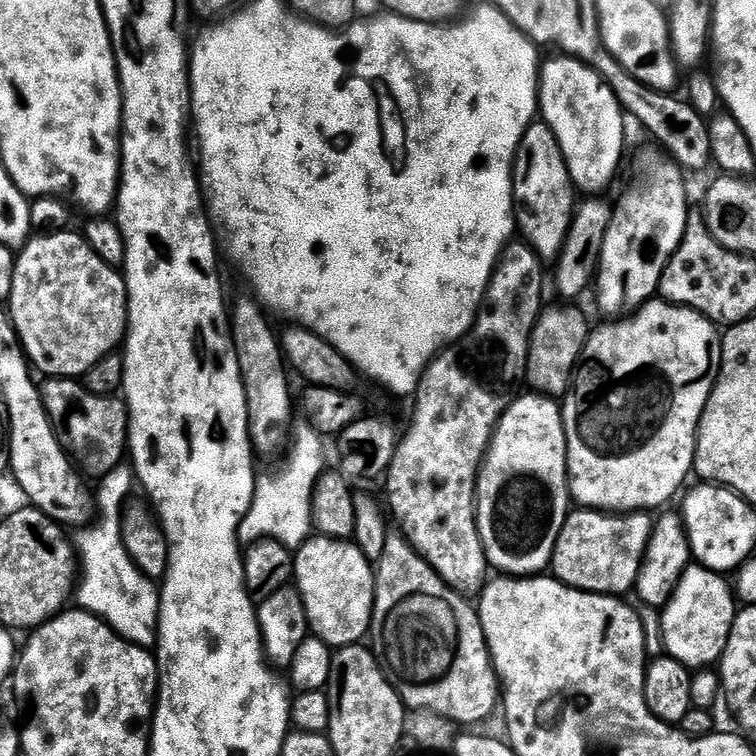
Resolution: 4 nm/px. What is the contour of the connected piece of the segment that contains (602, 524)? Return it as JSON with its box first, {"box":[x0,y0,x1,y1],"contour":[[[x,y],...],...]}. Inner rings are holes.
{"box":[550,510,625,597],"contour":[[[595,510],[569,511],[554,546],[550,572],[563,584],[583,592],[623,597],[625,593],[620,588],[620,514]]]}

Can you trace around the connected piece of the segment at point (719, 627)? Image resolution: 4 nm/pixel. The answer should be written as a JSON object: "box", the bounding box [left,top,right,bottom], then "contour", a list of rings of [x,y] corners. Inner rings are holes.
{"box":[660,562,738,670],"contour":[[[695,562],[688,565],[688,569],[682,574],[678,586],[672,591],[672,597],[662,609],[664,617],[660,620],[660,632],[664,635],[664,649],[667,655],[680,664],[685,664],[689,670],[704,670],[715,665],[726,650],[726,642],[732,633],[732,627],[736,621],[738,600],[734,595],[734,588],[728,584],[723,575],[711,572]]]}

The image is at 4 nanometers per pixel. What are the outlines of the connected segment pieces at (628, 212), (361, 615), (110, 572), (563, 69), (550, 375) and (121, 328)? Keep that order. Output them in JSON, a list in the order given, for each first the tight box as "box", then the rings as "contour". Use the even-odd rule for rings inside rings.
[{"box":[594,147,690,318],"contour":[[[653,147],[639,149],[641,152],[637,154],[636,161],[632,164],[632,181],[629,182],[624,197],[614,204],[612,220],[608,224],[602,242],[600,267],[594,280],[594,289],[596,288],[596,300],[608,318],[623,318],[657,295],[662,274],[670,258],[678,250],[688,225],[690,205],[688,205],[688,188],[684,185],[685,169],[659,147]]]},{"box":[294,534,376,650],"contour":[[[319,534],[313,535],[295,549],[294,559],[294,587],[300,592],[302,602],[306,606],[311,635],[336,650],[359,645],[368,628],[373,627],[372,607],[376,601],[376,573],[373,561],[368,560],[366,554],[362,554],[362,550],[351,539],[335,540],[333,536]]]},{"box":[74,466,160,649],"contour":[[[128,466],[115,468],[99,477],[98,484],[98,519],[74,540],[82,561],[82,579],[74,592],[75,603],[80,603],[77,605],[83,611],[92,612],[98,619],[105,620],[124,640],[139,648],[155,649],[160,631],[160,588],[152,585],[155,583],[132,561],[120,536],[122,505],[129,499],[127,496],[132,484],[134,488],[133,469]]]},{"box":[538,54,626,194],"contour":[[[560,54],[557,60],[543,61],[538,77],[538,112],[543,123],[558,138],[558,146],[564,155],[568,173],[573,185],[584,194],[600,194],[603,188],[612,184],[616,171],[620,168],[620,159],[624,156],[626,145],[623,138],[623,116],[618,98],[612,93],[607,82],[594,69],[583,61],[569,55]]]},{"box":[526,308,590,398],"contour":[[[548,308],[541,311],[528,347],[526,384],[533,393],[553,398],[567,396],[572,387],[574,373],[584,355],[590,335],[590,323],[580,308]]]},{"box":[6,230,128,378],"contour":[[[65,230],[62,232],[50,232],[37,235],[19,250],[14,266],[14,286],[10,290],[6,301],[6,311],[20,336],[20,344],[30,361],[31,367],[37,373],[45,372],[43,375],[48,378],[80,378],[84,373],[89,372],[99,360],[113,355],[123,345],[128,331],[128,287],[124,284],[124,277],[117,269],[111,268],[94,250],[88,245],[79,231]]]}]

